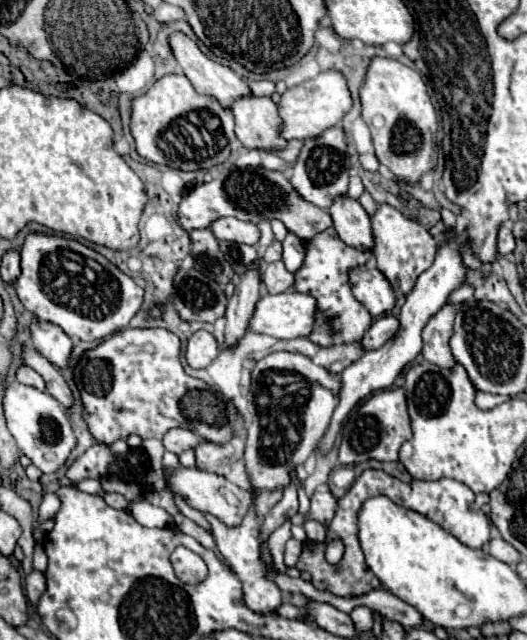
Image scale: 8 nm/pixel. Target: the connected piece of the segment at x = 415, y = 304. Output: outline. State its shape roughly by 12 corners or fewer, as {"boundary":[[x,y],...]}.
{"boundary":[[444,241],[400,311],[400,331],[338,377],[340,403],[320,453],[370,393],[388,389],[422,351],[426,321],[464,283]]}

